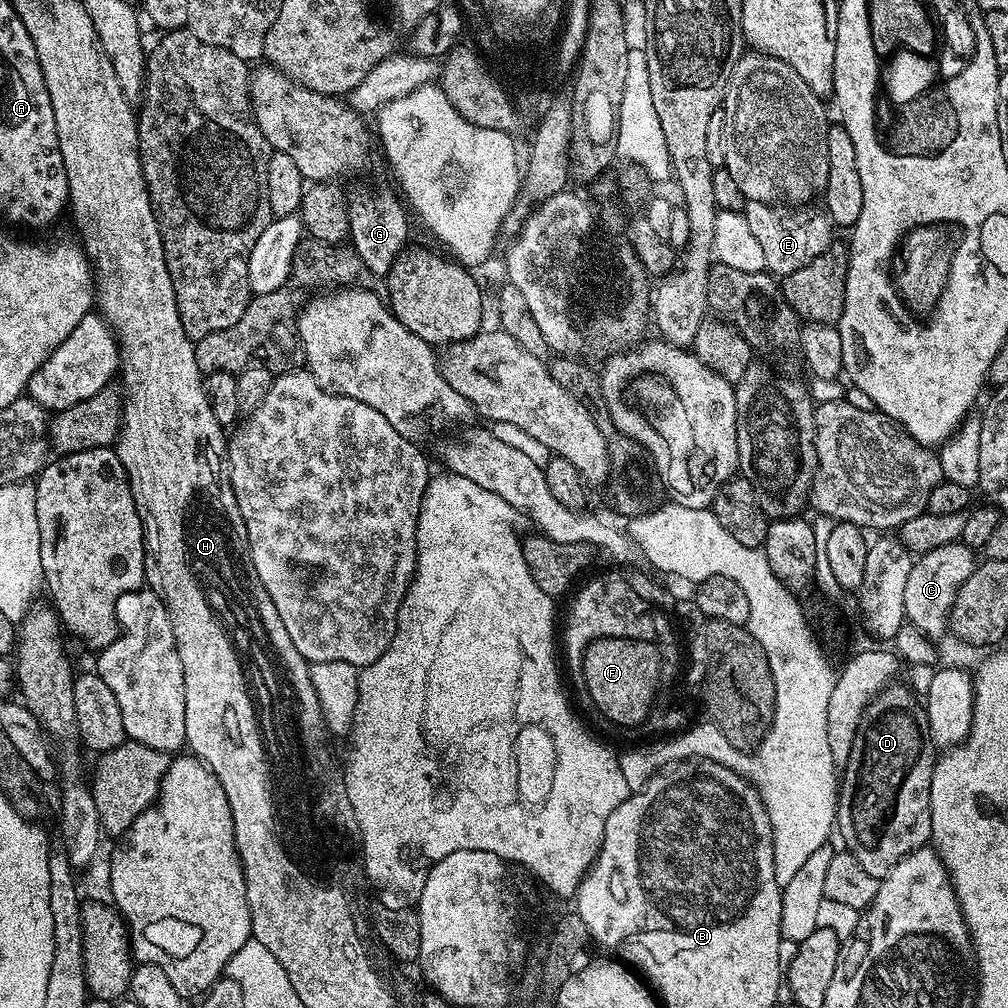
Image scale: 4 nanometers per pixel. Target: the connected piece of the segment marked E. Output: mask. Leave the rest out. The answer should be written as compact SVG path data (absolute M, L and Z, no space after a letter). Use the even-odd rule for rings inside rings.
M747 201L743 214L750 231L754 233L758 246L762 246L764 267L773 277L783 278L794 274L794 270L802 270L802 266L810 264L818 254L825 252L834 242L834 225L823 211L815 212L812 206L800 206L795 210L780 212L781 205L773 202Z

